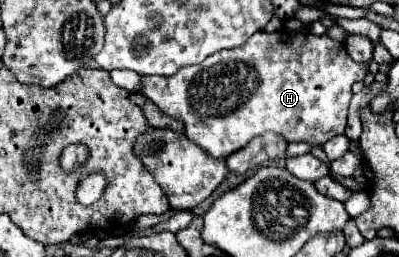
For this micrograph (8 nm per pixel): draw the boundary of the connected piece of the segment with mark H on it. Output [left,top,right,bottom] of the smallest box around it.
[142,31,368,157]

